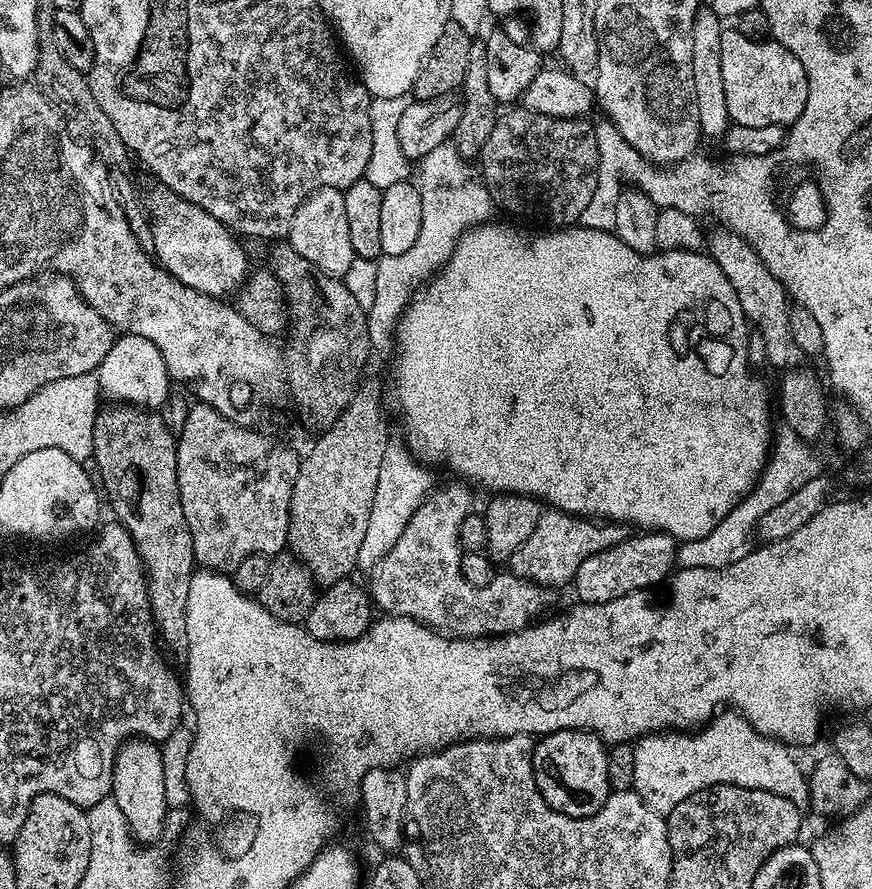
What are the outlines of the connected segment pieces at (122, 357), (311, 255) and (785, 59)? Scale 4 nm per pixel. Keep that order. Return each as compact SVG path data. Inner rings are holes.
M120 334L115 337L106 354L102 358L98 369L100 378L100 390L107 399L112 402L134 404L138 408L149 410L163 409L163 404L168 400L168 384L170 377L166 370L166 362L154 346L146 338L135 334Z
M339 188L314 190L302 202L302 206L298 206L286 240L317 272L326 276L347 277L354 257L350 246L350 230L346 223L346 198L343 191Z
M725 27L722 31L722 83L726 89L729 121L742 126L791 126L798 114L802 114L802 106L806 106L808 79L806 70L802 70L802 62L771 38L747 36L745 32L732 28Z

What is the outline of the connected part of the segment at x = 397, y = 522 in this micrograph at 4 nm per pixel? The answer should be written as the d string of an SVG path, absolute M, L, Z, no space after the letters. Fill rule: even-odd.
M396 442L389 443L382 458L382 470L378 470L378 490L374 490L370 523L366 526L366 539L362 542L362 550L358 550L358 565L361 569L375 568L380 560L386 558L386 554L390 554L398 538L402 538L402 530L406 530L418 506L422 506L433 491L434 483L432 484L432 476L427 470L429 471L408 451L407 443L400 442L400 445L396 445Z

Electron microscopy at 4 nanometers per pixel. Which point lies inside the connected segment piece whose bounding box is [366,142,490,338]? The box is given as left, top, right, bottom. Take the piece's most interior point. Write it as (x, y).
(454, 198)

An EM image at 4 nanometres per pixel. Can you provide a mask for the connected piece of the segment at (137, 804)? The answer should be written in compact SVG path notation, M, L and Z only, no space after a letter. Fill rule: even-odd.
M143 738L125 740L116 752L110 795L117 800L135 839L140 842L157 841L163 829L164 819L170 812L164 800L168 787L162 782L162 760L161 745Z

